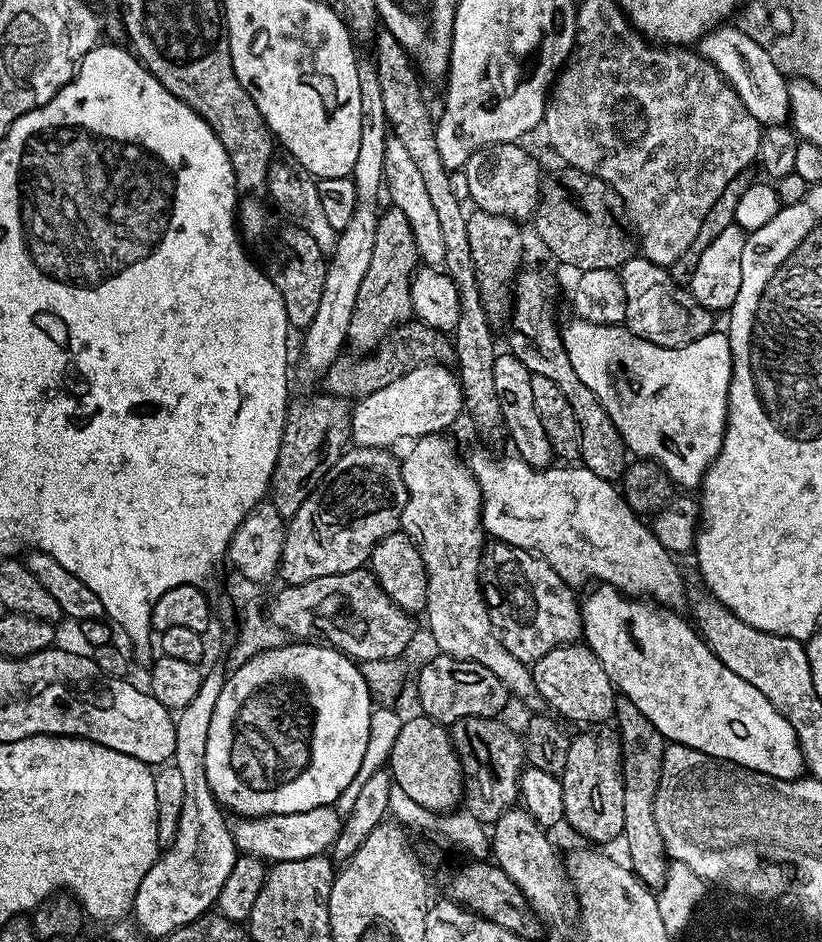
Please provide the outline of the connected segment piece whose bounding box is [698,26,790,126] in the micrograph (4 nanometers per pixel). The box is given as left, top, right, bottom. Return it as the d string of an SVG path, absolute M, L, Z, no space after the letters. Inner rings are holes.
M721 26L713 28L703 40L699 41L698 51L705 60L711 60L716 69L731 84L733 90L742 98L746 110L754 114L761 126L784 124L790 116L790 98L788 97L788 80L785 73L770 62L770 54L754 42L738 26Z

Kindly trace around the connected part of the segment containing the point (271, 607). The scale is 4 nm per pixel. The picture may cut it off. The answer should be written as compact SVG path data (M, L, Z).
M367 567L359 568L358 570L350 570L346 574L330 574L326 578L314 578L305 584L289 584L281 587L281 592L276 592L272 596L272 601L269 602L268 608L266 604L266 615L269 620L274 622L274 626L278 626L285 634L292 638L307 638L312 642L327 641L331 647L336 648L339 652L345 652L346 655L351 656L357 662L365 660L395 660L399 661L405 655L407 650L407 643L410 642L411 636L416 631L417 621L412 620L413 617L409 613L400 609L388 596L383 592L382 586L377 582L371 571Z

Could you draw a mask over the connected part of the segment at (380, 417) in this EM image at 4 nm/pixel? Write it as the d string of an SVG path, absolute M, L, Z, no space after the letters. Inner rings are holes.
M440 362L423 364L390 382L390 386L382 386L382 390L374 390L374 394L364 396L352 404L352 430L350 440L361 448L391 449L392 444L399 442L403 436L419 438L443 433L464 412L464 391L460 389L457 373L451 367Z

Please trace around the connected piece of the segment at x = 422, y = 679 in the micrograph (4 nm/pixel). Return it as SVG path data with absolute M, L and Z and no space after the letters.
M439 654L421 663L418 670L416 696L420 699L419 711L445 726L451 726L455 720L467 716L499 717L499 712L510 701L509 690L502 680L486 670L486 666L478 666L478 662L473 660L456 660L452 656Z

